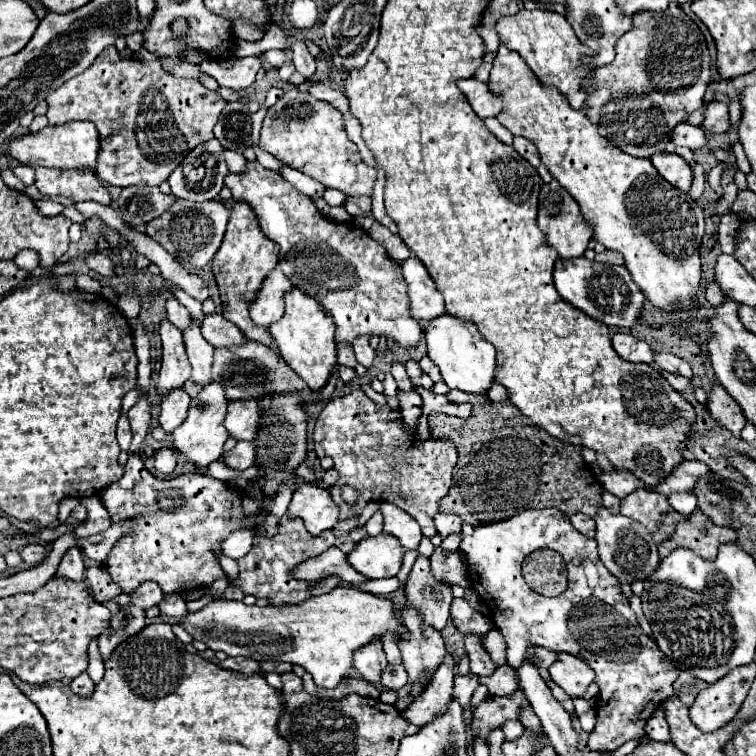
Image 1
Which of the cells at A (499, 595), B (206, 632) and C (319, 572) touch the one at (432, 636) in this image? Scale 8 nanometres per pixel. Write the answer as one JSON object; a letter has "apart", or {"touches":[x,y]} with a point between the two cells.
{"A":"apart","B":{"touches":[406,631]},"C":"apart"}

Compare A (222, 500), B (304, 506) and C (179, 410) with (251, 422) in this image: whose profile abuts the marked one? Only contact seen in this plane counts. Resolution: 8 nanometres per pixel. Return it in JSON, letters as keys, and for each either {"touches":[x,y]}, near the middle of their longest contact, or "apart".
{"A":"apart","B":"apart","C":"apart"}

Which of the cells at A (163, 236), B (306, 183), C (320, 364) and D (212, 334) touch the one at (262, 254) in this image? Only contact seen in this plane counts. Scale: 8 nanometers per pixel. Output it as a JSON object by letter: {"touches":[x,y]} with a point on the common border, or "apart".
{"A":{"touches":[224,233]},"B":"apart","C":{"touches":[272,338]},"D":{"touches":[237,326]}}

